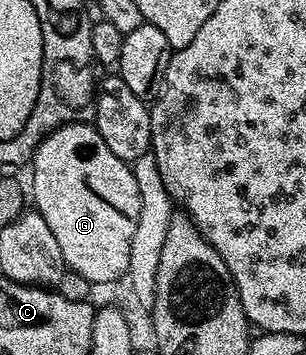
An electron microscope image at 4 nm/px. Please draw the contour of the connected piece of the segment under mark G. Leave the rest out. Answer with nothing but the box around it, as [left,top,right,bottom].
[31,122,140,283]

